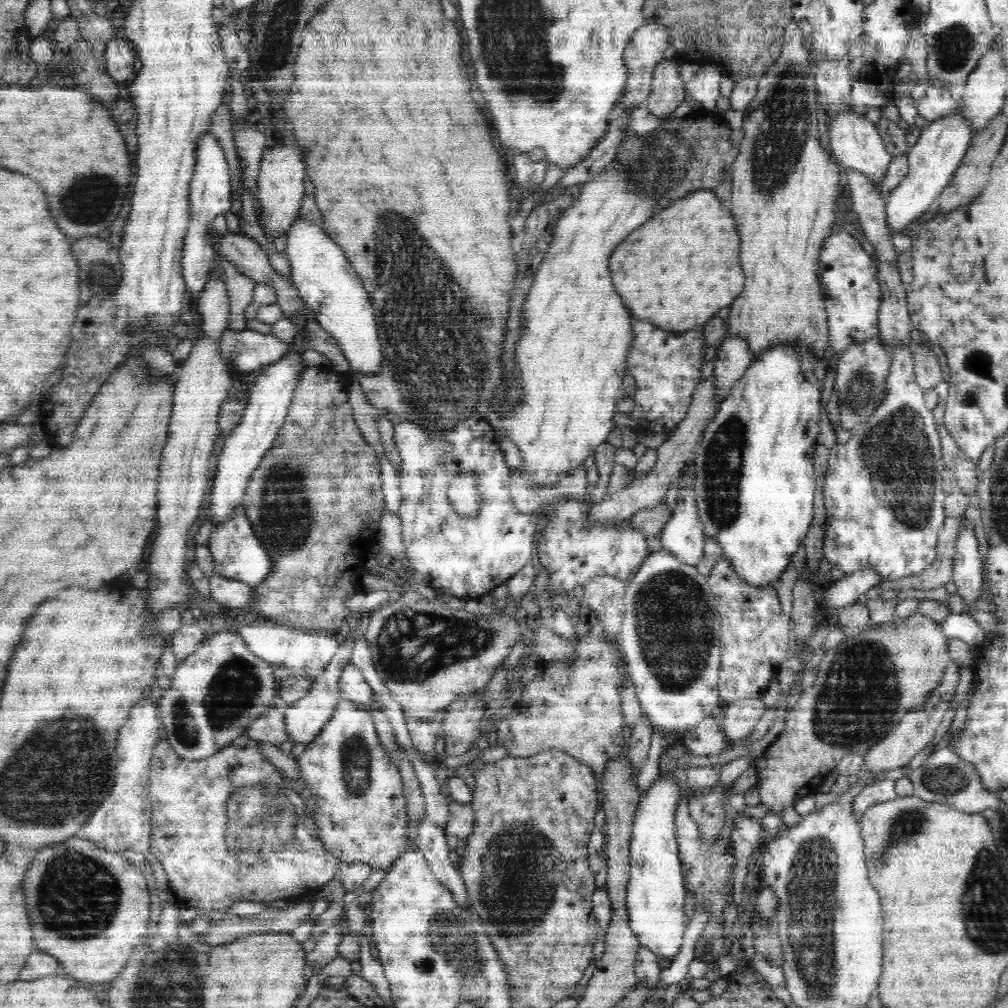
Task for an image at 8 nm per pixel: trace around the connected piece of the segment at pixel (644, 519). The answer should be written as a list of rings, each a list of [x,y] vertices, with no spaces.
[[[668,504],[656,506],[648,510],[640,510],[634,513],[627,521],[620,523],[623,530],[639,530],[647,540],[647,547],[649,552],[656,552],[663,548],[661,541],[661,534],[664,525],[670,520],[673,510],[668,507]]]

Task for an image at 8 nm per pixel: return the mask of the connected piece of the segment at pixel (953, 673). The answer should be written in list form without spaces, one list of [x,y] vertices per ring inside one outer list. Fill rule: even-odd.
[[[953,660],[950,661],[950,668],[945,670],[942,682],[930,693],[926,700],[926,704],[919,708],[910,710],[904,714],[902,721],[892,729],[892,732],[876,744],[872,746],[865,754],[864,772],[873,775],[876,773],[884,773],[885,771],[895,770],[904,767],[906,764],[928,746],[936,736],[938,726],[944,720],[946,711],[951,707],[956,694],[956,687],[960,680],[960,667]]]

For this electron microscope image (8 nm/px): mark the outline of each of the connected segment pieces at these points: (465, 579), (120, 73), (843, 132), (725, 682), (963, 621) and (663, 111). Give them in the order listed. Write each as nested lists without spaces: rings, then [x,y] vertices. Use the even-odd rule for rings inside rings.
[[[474,412],[472,418],[458,423],[452,430],[440,429],[430,431],[420,423],[408,422],[404,418],[394,424],[394,441],[400,452],[402,469],[399,475],[401,490],[401,506],[399,519],[401,533],[406,548],[406,556],[417,576],[428,586],[435,589],[437,594],[444,592],[469,601],[488,596],[492,590],[514,576],[532,556],[532,546],[538,532],[544,530],[546,513],[520,513],[516,511],[509,491],[510,473],[504,456],[494,444],[494,430],[480,430],[480,422],[486,422],[480,412]],[[468,474],[477,478],[477,489],[481,496],[480,512],[475,517],[458,515],[448,499],[448,486],[458,475]]]
[[[120,36],[105,44],[104,56],[106,70],[115,81],[124,81],[138,71],[135,48]]]
[[[840,108],[830,116],[828,122],[828,138],[830,150],[834,154],[833,158],[841,162],[844,167],[850,167],[866,175],[873,184],[878,184],[884,180],[884,174],[892,162],[893,156],[886,150],[881,134],[874,123],[866,119],[865,115],[860,116],[847,108]]]
[[[723,555],[711,569],[707,581],[716,601],[721,642],[718,696],[725,708],[735,700],[761,697],[770,680],[779,676],[784,660],[794,654],[792,624],[780,607],[776,582],[758,588],[740,580]]]
[[[968,613],[950,614],[941,622],[942,632],[947,639],[959,638],[967,642],[973,649],[978,649],[985,641],[985,630],[978,621]]]
[[[674,58],[664,59],[658,62],[654,70],[652,92],[648,94],[644,106],[654,116],[665,119],[684,102],[686,85],[679,77],[678,61]]]

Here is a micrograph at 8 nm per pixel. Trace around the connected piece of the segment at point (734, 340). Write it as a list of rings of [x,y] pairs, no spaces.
[[[727,336],[725,341],[717,346],[715,358],[712,361],[714,370],[710,377],[713,377],[715,394],[720,401],[727,397],[736,381],[751,366],[754,358],[748,343],[739,337]]]

